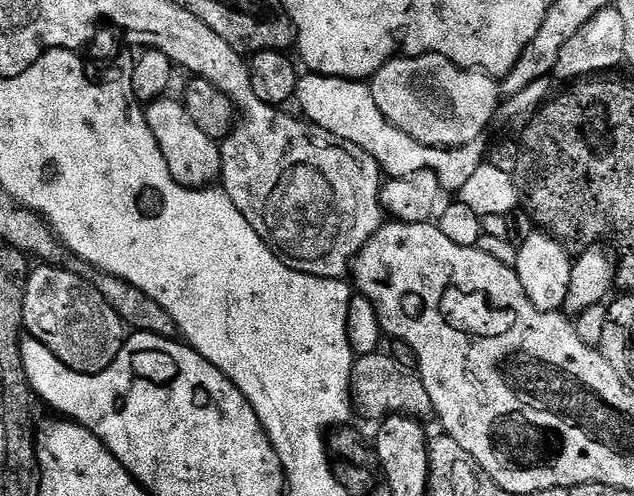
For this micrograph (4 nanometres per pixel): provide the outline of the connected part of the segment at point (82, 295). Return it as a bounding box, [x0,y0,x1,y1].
[25,264,125,374]

